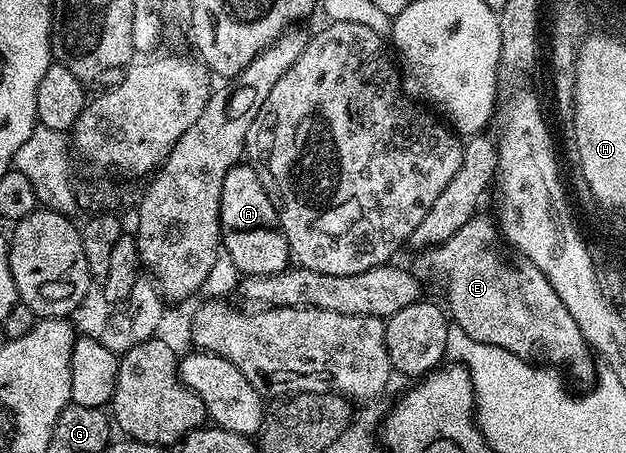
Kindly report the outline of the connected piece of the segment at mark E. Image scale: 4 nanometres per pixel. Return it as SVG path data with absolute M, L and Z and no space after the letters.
M482 217L471 218L470 222L464 224L464 228L460 228L460 232L452 235L447 242L439 242L437 246L429 247L425 252L419 253L422 255L418 258L417 273L422 275L429 270L442 270L443 276L446 277L445 305L448 307L449 317L453 325L468 332L472 340L504 348L517 358L522 358L531 364L549 364L554 368L570 366L571 372L580 381L589 383L596 370L595 359L576 320L572 320L572 312L564 308L552 284L548 284L548 280L531 262L523 261L522 266L513 266L512 263L506 262L505 256L498 251L498 246L494 243L500 238L499 227L491 219L490 223L488 219Z

